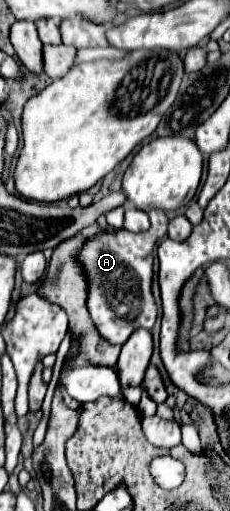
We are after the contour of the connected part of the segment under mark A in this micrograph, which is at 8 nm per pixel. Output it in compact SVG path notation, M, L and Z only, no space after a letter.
M160 209L149 211L152 227L146 233L130 233L118 229L116 233L96 233L90 237L90 247L82 251L86 275L90 279L88 309L100 335L114 345L124 345L136 329L152 329L156 321L156 301L152 295L152 263L156 241L166 235L168 215Z

